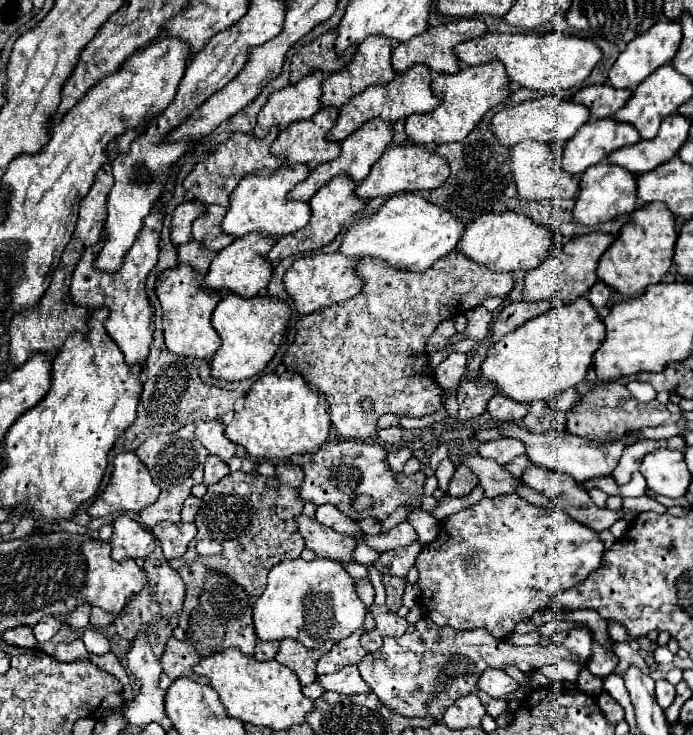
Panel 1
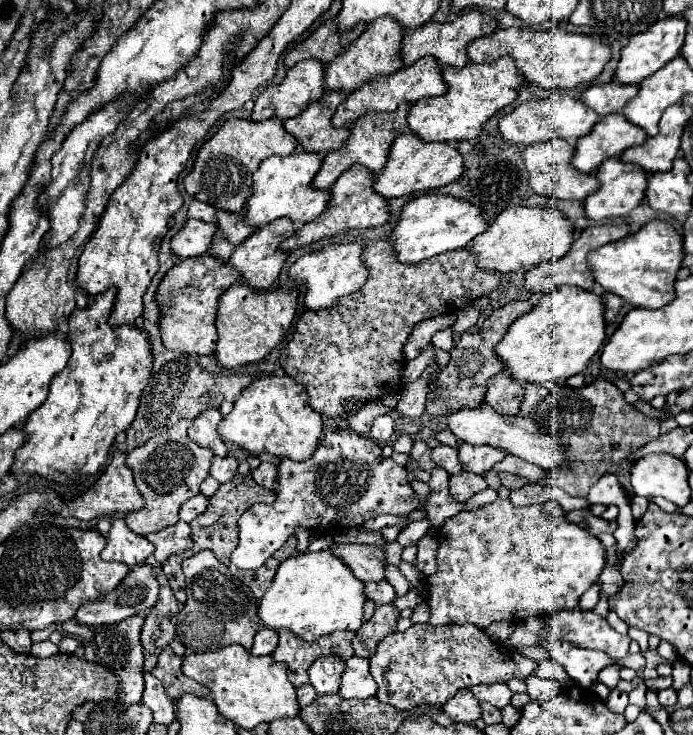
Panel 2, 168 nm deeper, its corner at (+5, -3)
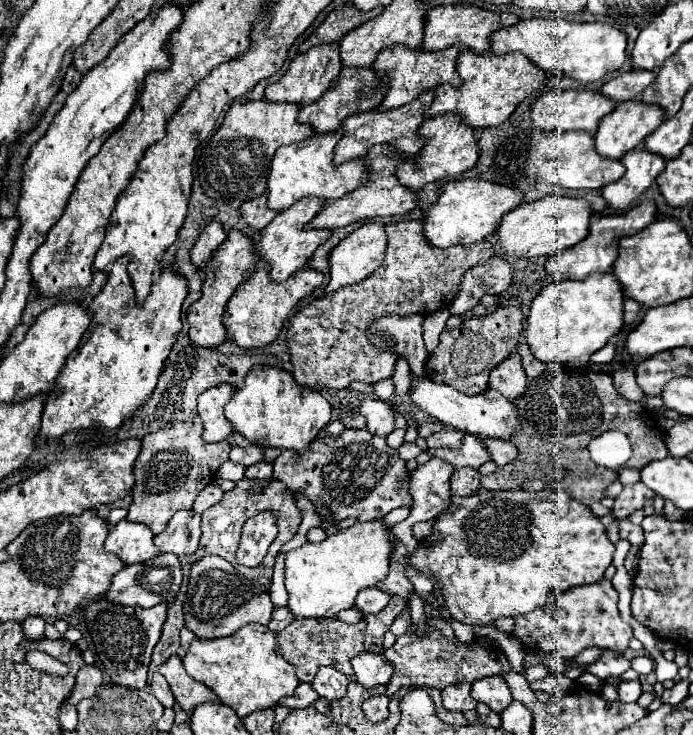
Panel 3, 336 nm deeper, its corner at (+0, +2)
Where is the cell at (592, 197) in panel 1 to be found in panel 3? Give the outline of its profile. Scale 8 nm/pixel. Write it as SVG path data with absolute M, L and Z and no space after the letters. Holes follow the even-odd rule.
M636 147L622 157L622 165L626 167L624 177L602 189L604 199L620 211L628 209L656 181L666 167L666 159L644 147Z

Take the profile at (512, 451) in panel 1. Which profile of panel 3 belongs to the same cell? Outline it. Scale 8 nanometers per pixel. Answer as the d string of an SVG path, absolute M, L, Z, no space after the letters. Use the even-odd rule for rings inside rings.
M464 435L462 445L458 449L438 447L438 449L428 449L428 451L432 457L440 457L448 461L450 465L454 465L454 469L462 469L462 467L478 469L482 463L490 461L490 455L486 447L482 445L482 439L478 439L476 435Z

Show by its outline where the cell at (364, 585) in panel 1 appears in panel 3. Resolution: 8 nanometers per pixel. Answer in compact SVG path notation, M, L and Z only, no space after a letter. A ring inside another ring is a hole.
M352 608L352 609L341 611L337 615L337 618L341 620L342 622L351 625L351 624L356 624L358 623L358 621L364 619L364 616L362 615L360 611Z

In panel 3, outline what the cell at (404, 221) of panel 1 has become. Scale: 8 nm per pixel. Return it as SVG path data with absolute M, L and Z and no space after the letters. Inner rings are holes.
M482 179L450 181L444 185L438 201L426 211L426 239L432 247L452 247L452 245L470 245L484 241L496 231L502 217L516 209L524 201L522 191L516 187L506 187Z

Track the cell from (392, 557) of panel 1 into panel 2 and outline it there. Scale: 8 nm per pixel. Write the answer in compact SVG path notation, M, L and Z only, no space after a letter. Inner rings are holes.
M379 580L377 584L365 582L365 596L373 600L377 606L381 604L391 604L395 600L395 588L387 580Z

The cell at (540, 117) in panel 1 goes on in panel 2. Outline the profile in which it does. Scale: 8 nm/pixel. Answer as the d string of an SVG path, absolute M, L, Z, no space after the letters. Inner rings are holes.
M553 94L543 100L531 100L515 108L511 114L505 114L499 118L499 132L505 136L505 140L511 140L513 144L519 146L529 146L533 142L545 142L549 138L563 138L569 144L577 144L577 140L595 126L599 120L597 112L593 112L587 104L581 100L575 100L573 96L567 94Z

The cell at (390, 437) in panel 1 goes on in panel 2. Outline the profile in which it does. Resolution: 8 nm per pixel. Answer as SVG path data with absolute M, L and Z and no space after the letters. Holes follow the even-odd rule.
M387 414L387 416L379 416L373 426L371 426L371 432L369 432L369 438L373 438L375 442L379 444L385 444L391 436L393 436L393 426L395 426L395 420Z

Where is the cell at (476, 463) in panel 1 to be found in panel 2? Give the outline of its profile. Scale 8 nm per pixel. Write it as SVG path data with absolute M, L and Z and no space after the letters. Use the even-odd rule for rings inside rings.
M437 446L431 450L431 458L437 462L437 466L445 468L449 474L457 474L463 472L461 460L457 456L457 450L451 446Z

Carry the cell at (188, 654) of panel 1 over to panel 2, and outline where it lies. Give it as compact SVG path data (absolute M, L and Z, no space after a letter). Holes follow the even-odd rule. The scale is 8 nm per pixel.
M165 648L157 660L157 666L153 668L153 676L159 678L167 690L167 694L171 698L179 698L181 694L197 694L197 696L209 696L209 688L197 684L195 680L187 678L183 672L181 672L181 662L183 658L177 656L171 648Z

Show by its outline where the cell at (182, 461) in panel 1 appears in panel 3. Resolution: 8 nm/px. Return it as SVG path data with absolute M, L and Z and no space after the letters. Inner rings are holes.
M188 421L170 429L160 429L142 437L142 451L134 463L136 483L132 489L132 505L128 521L144 523L152 533L162 533L170 517L180 509L192 509L196 495L214 481L218 467L228 459L230 443L206 443L202 439L202 423Z

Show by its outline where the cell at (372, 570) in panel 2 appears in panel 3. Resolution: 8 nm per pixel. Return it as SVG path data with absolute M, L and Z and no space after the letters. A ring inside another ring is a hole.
M398 541L390 559L390 573L384 581L380 581L376 587L380 591L386 591L390 595L398 595L402 599L410 597L410 591L414 591L414 585L410 583L410 579L404 573L406 567L406 557L408 557L408 549Z

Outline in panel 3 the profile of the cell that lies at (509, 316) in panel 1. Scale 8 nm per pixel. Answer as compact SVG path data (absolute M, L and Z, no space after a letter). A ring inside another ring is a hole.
M498 307L484 317L470 317L456 329L446 329L440 343L426 359L426 375L434 381L448 383L458 391L476 395L488 389L488 373L504 361L516 347L522 333L522 311L518 307Z

